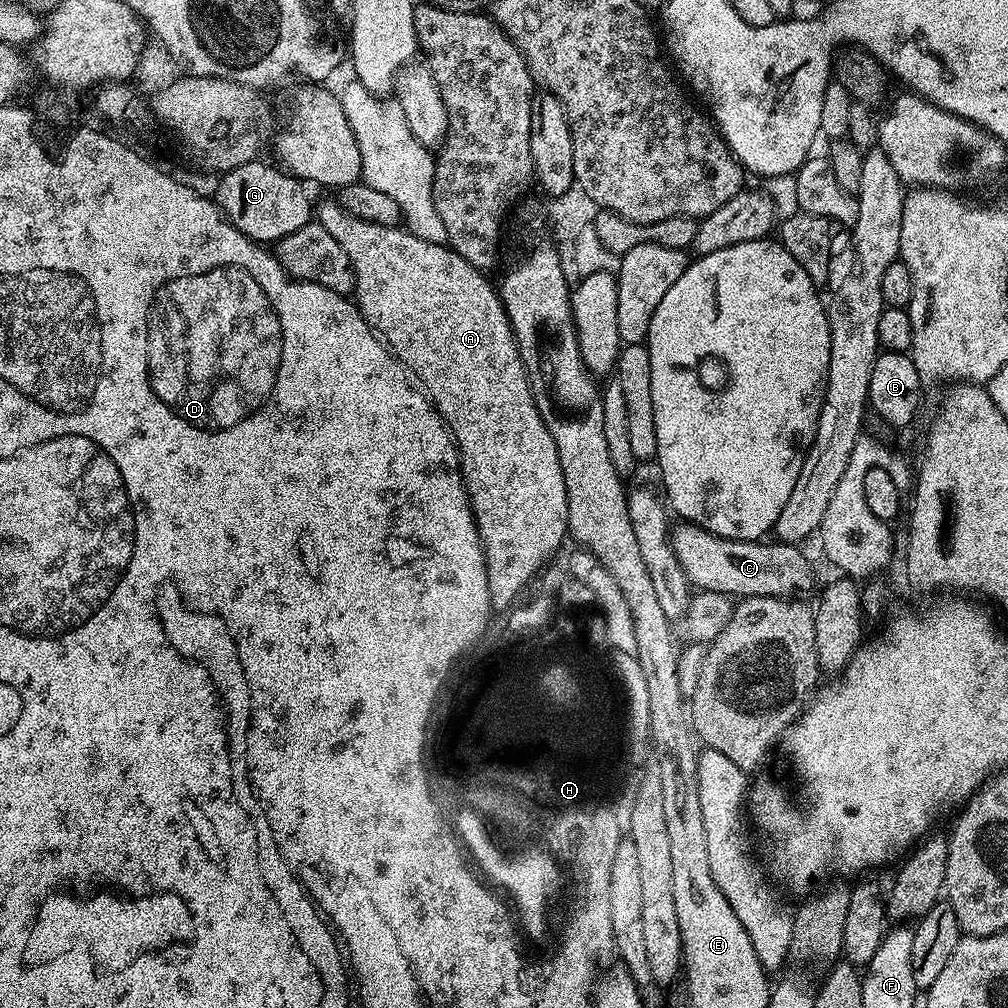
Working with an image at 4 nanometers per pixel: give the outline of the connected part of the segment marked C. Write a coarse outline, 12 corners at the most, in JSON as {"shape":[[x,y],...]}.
{"shape":[[671,529],[689,585],[795,597],[812,564],[795,544]]}

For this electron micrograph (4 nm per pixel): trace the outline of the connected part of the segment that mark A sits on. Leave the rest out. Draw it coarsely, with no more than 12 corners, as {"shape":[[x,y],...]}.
{"shape":[[315,219],[460,452],[493,609],[568,530],[499,291],[453,248]]}

